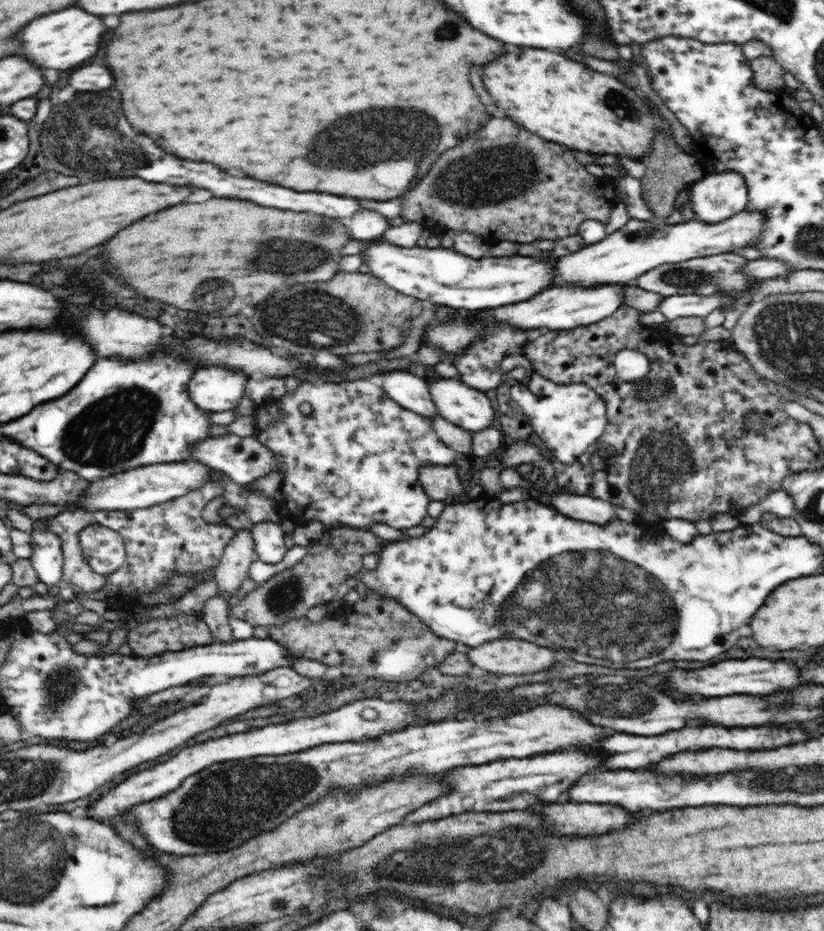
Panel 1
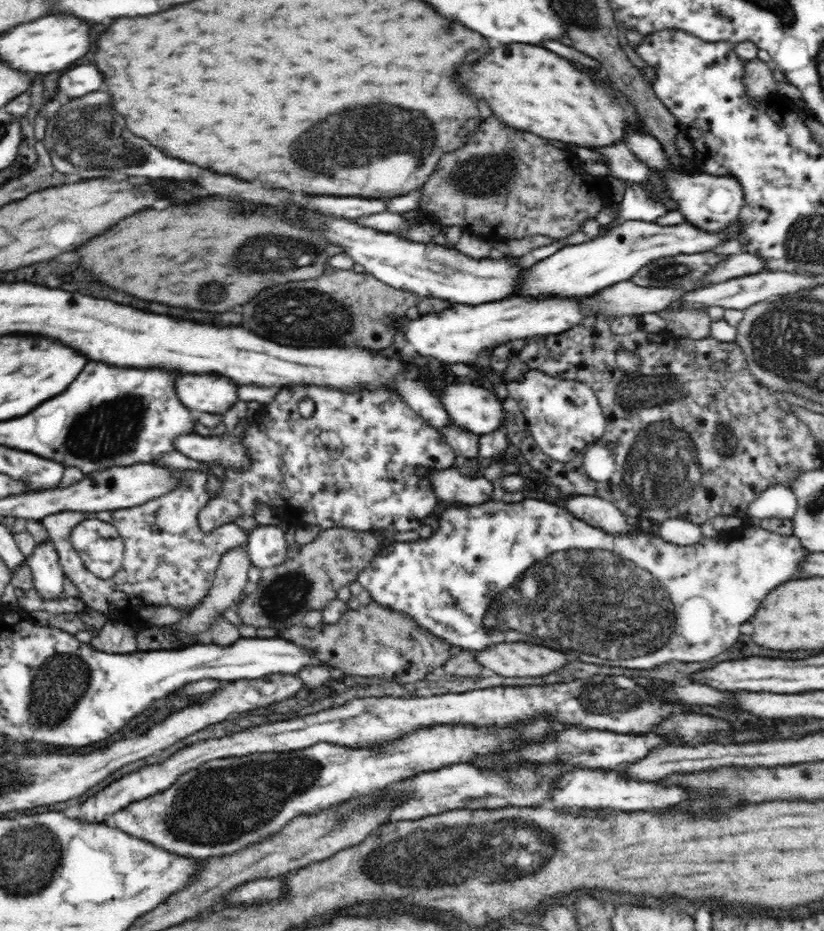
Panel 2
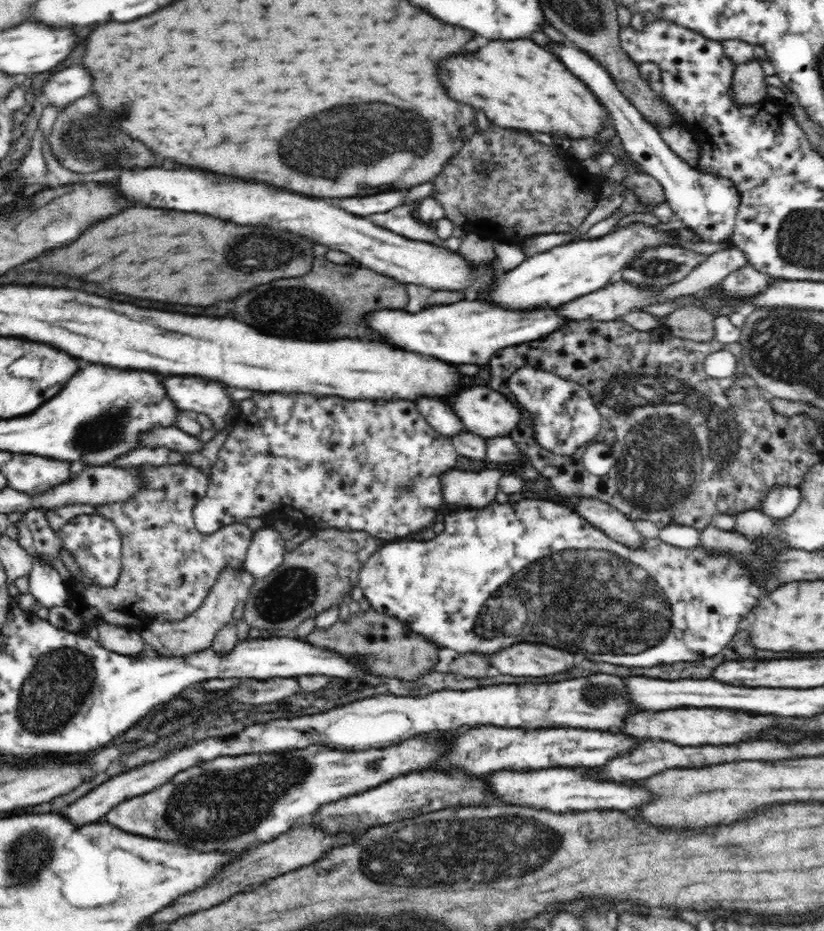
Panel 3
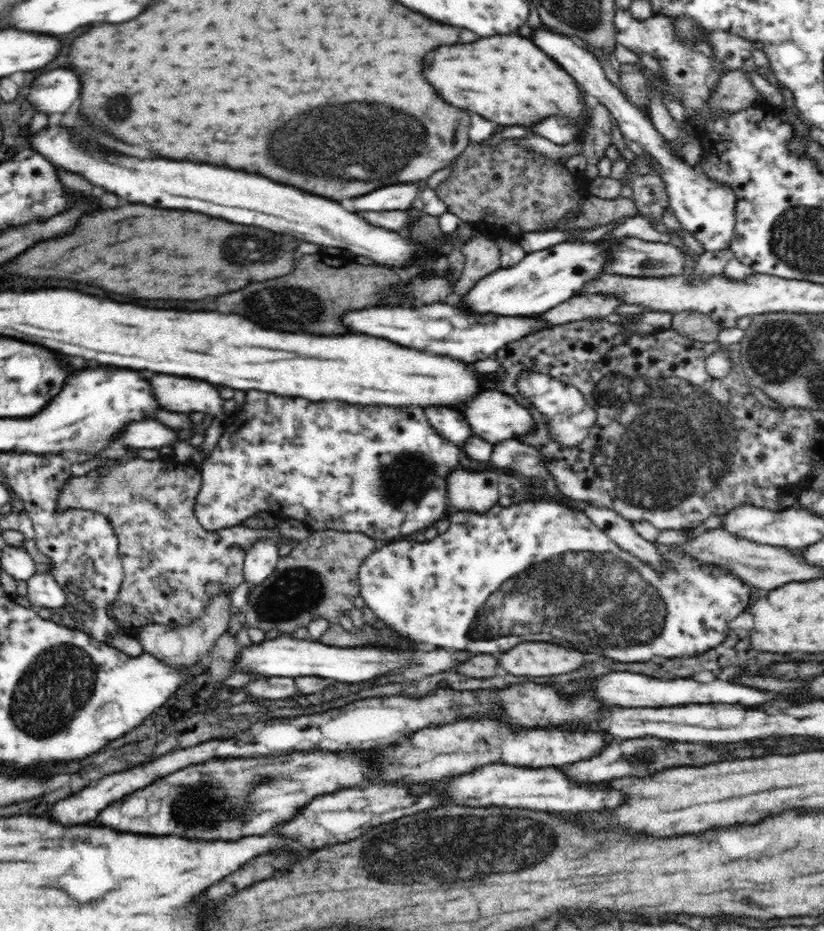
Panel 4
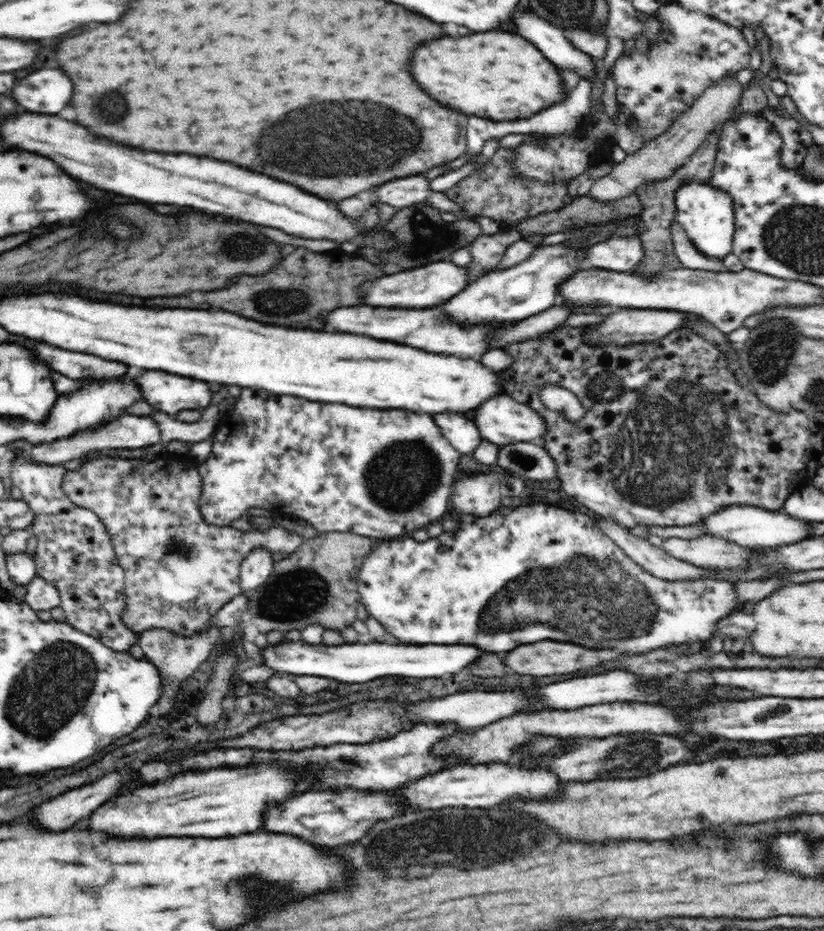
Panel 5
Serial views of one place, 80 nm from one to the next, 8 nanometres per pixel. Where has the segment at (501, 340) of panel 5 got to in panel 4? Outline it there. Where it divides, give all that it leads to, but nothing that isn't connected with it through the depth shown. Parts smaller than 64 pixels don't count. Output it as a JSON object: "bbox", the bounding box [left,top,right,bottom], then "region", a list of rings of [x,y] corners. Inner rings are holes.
{"bbox":[536,293,622,329],"region":[[[604,293],[574,295],[536,317],[542,319],[548,329],[552,326],[567,324],[567,322],[600,320],[605,316],[610,316],[622,304],[622,299],[618,299],[616,295]]]}

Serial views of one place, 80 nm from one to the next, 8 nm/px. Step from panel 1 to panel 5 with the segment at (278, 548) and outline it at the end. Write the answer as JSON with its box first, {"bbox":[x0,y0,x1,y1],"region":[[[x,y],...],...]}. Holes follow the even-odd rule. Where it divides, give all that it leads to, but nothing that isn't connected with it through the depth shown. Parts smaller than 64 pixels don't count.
{"bbox":[239,548,274,595],"region":[[[256,548],[242,562],[239,577],[240,590],[249,595],[251,591],[268,580],[273,571],[274,560],[272,553],[264,548]]]}

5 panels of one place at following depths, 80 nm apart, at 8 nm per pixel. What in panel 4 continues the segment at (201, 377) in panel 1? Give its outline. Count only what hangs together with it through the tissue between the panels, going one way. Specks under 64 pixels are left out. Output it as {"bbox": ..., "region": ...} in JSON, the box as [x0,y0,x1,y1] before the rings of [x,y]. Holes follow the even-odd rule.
{"bbox":[150,374,226,453],"region":[[[155,374],[150,381],[152,389],[154,389],[154,395],[156,395],[156,401],[160,404],[161,408],[172,412],[201,412],[203,414],[209,414],[213,416],[214,422],[206,428],[205,441],[200,445],[200,449],[209,453],[216,446],[223,429],[221,428],[226,414],[222,409],[223,400],[218,393],[218,388],[210,386],[208,382],[202,382],[202,380],[192,380],[192,378],[178,378],[178,376],[168,376],[168,374]]]}

